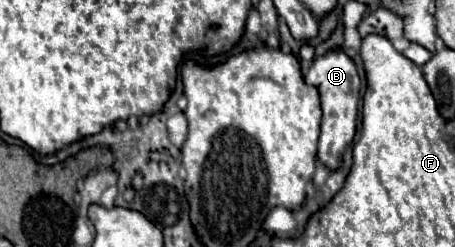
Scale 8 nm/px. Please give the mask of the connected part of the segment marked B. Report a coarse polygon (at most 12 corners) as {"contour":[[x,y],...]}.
{"contour":[[341,47],[313,59],[321,95],[319,159],[337,169],[353,141],[357,65]]}

